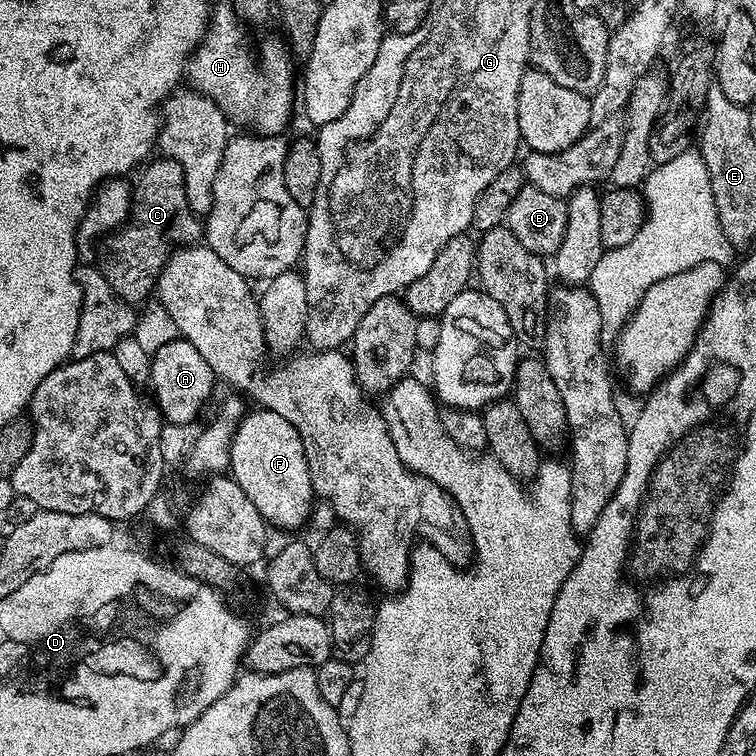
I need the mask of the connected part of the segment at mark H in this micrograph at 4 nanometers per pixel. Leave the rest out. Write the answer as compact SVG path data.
M217 3L210 13L204 36L196 46L195 52L188 58L186 80L202 96L208 96L222 109L229 121L240 124L252 124L251 131L262 136L278 136L285 130L292 116L292 103L298 100L298 76L292 73L293 53L283 39L264 40L260 44L260 65L252 61L250 53L244 49L244 32L240 29L242 20L231 3Z

